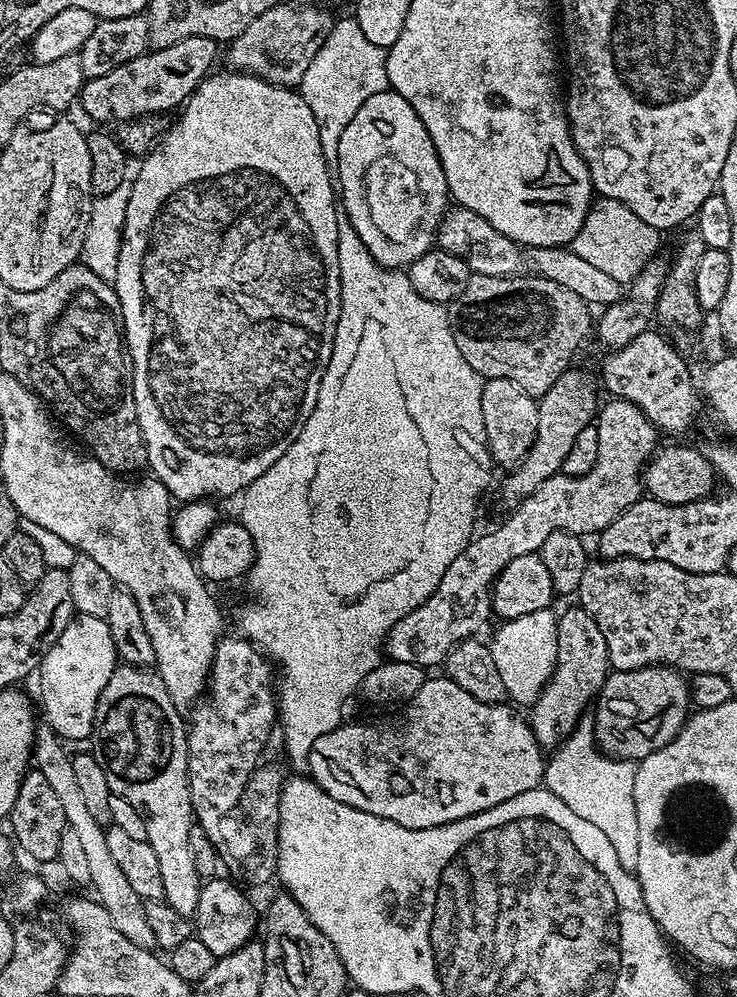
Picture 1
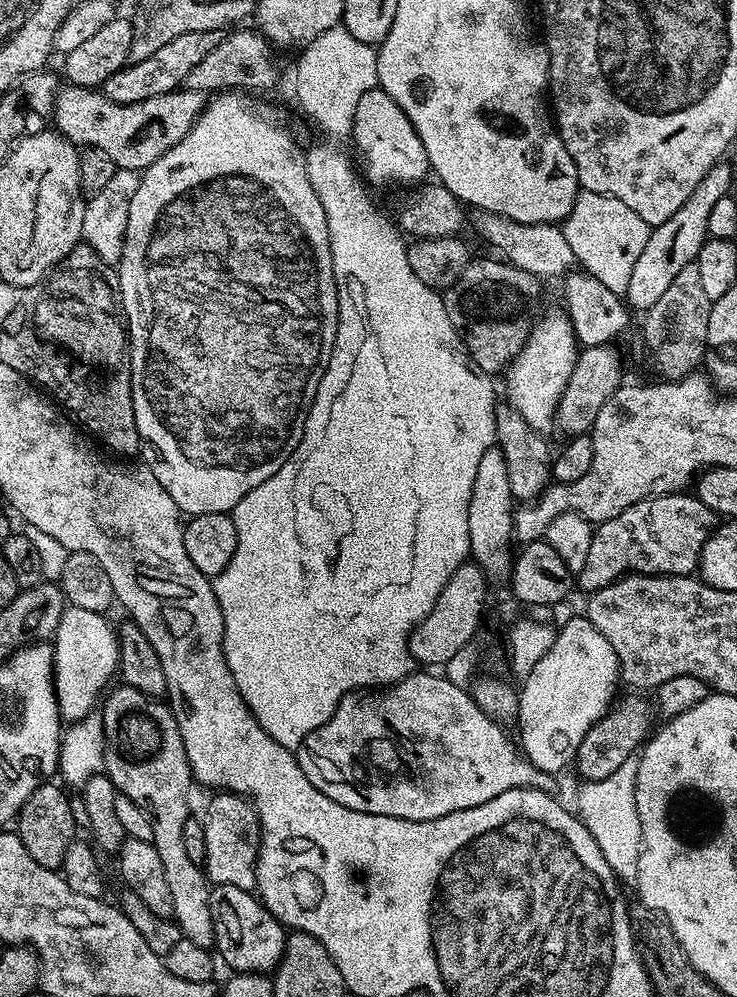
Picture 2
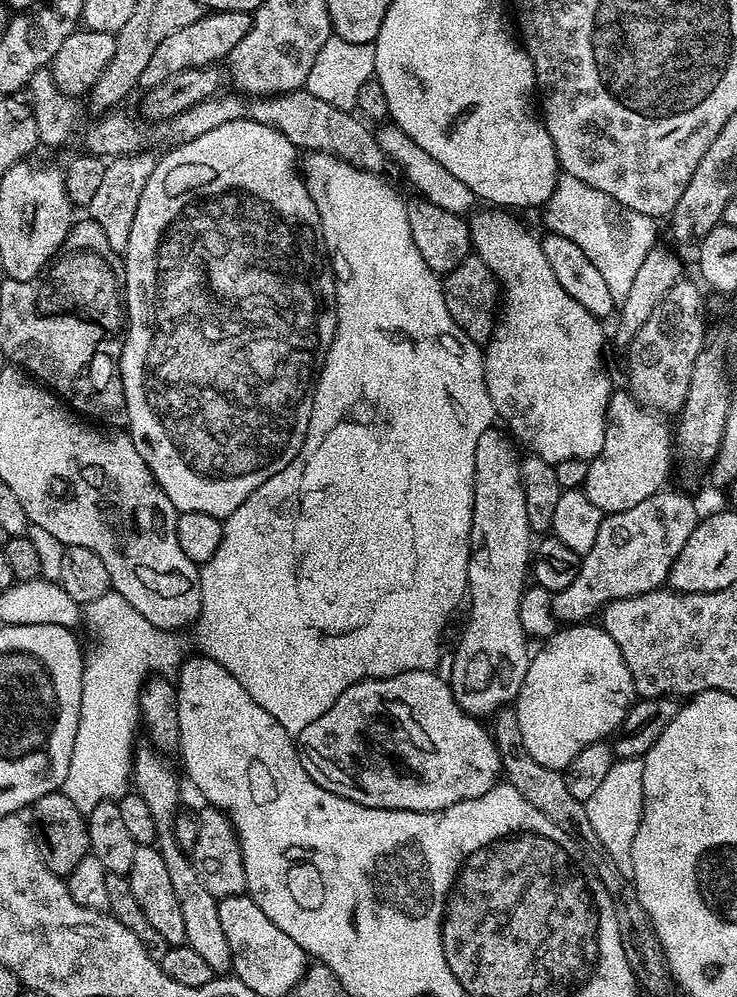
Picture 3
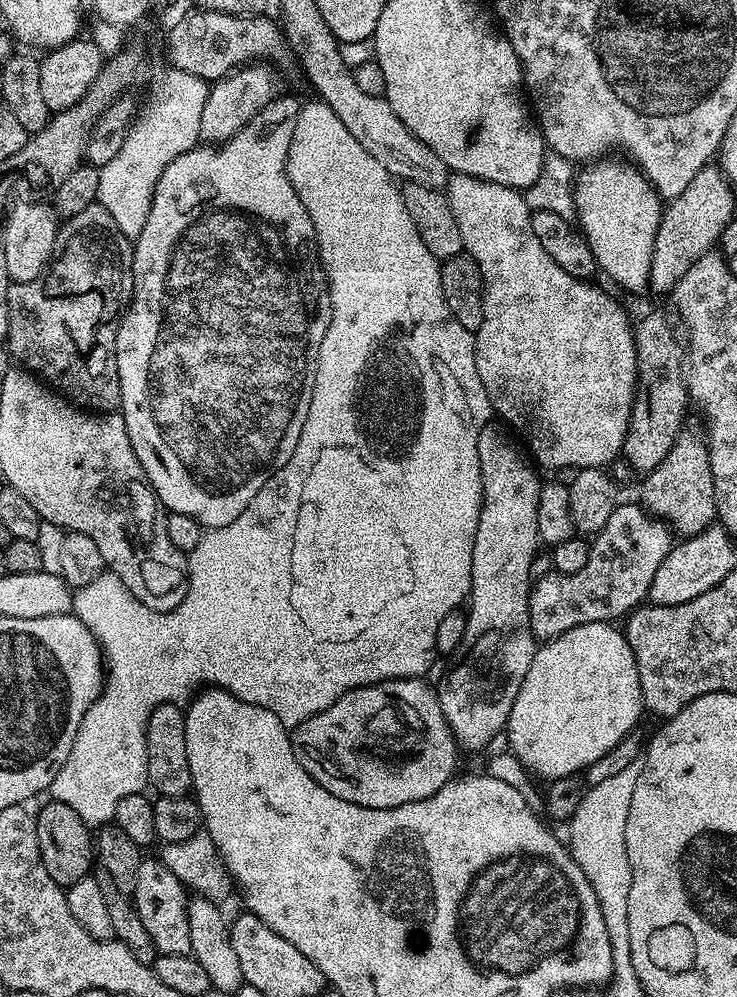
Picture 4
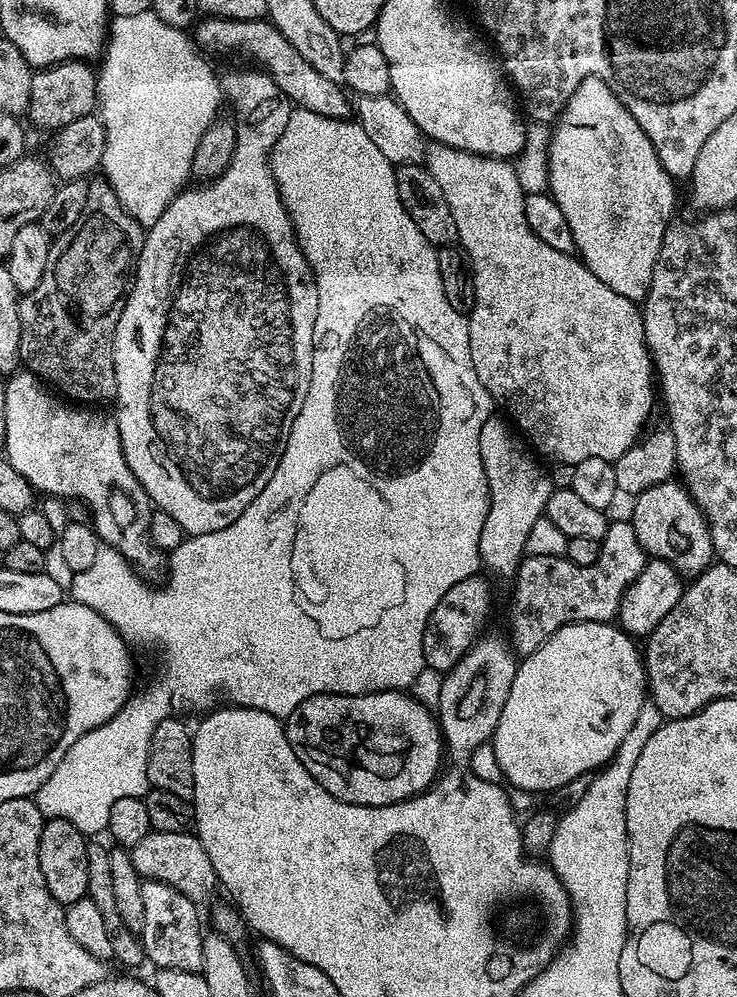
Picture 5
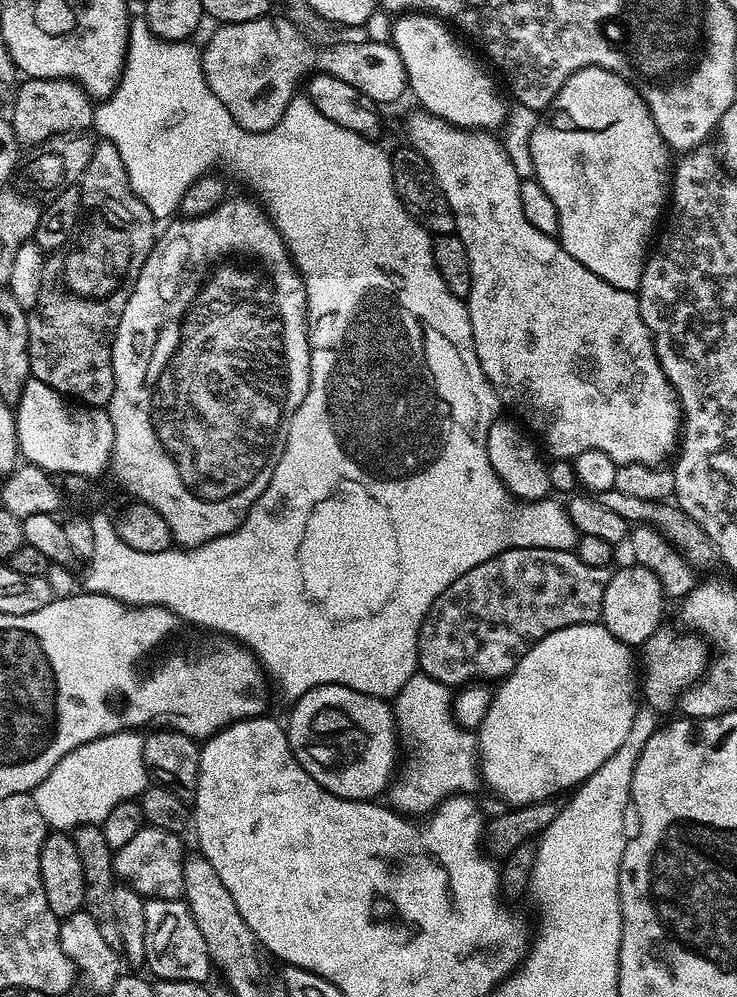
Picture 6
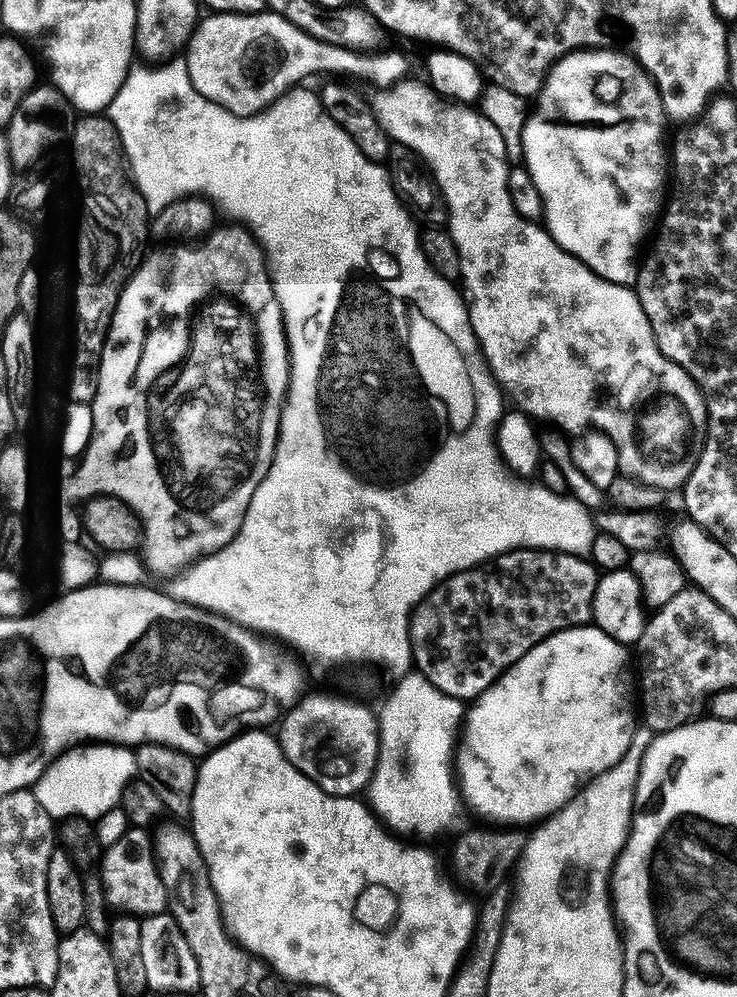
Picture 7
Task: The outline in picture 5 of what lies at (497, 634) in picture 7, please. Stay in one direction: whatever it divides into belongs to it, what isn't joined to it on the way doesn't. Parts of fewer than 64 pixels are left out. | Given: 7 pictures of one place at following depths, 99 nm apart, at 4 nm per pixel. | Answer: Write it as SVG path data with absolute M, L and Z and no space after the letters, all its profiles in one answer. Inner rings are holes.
M613 519L608 525L603 540L600 541L598 562L590 566L574 566L567 555L563 556L529 556L525 555L516 568L512 584L512 605L508 608L508 628L512 631L510 644L521 657L529 656L538 646L542 646L562 626L598 622L606 624L617 619L624 591L632 585L634 578L642 574L646 563L644 547L634 534L634 526L627 519ZM474 575L458 582L458 586L450 586L450 590L442 594L442 602L434 606L426 622L422 654L425 665L435 672L441 674L449 672L471 650L472 645L485 631L484 623L487 622L488 611L492 608L492 592L488 589L487 582L480 579L479 575Z

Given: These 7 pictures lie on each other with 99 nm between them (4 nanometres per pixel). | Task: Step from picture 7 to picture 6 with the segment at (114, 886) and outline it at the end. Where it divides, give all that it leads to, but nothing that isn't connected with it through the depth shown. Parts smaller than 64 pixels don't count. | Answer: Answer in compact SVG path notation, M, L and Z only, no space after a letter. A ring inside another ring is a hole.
M145 826L126 842L126 846L115 849L112 865L117 877L139 896L157 900L179 900L184 894L184 862L186 851L181 837L175 832Z

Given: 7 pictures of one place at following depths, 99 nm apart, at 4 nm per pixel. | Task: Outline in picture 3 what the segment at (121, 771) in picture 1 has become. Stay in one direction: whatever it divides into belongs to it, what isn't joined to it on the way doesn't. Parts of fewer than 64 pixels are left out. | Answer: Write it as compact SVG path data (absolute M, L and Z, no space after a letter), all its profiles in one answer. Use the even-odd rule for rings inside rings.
M151 746L137 747L132 758L131 783L138 795L146 802L146 806L150 806L150 814L154 814L154 826L162 862L166 862L170 883L174 886L174 894L178 898L178 906L182 906L182 918L186 925L184 943L210 965L213 974L228 974L232 972L232 955L230 945L226 943L226 933L222 931L222 922L218 918L220 901L217 896L210 894L210 890L206 890L206 886L202 886L202 878L198 878L198 870L194 870L191 855L178 846L172 833L172 827L182 808L180 805L181 777L178 772L176 777L176 772L168 760L171 759L165 753L157 752Z

